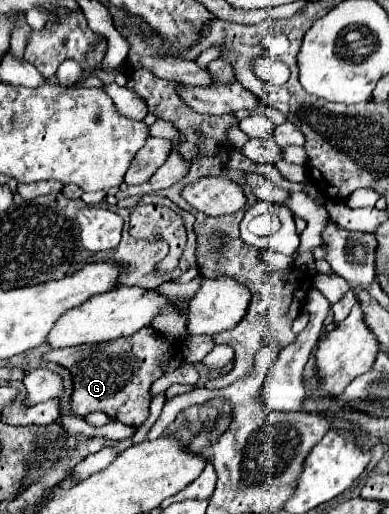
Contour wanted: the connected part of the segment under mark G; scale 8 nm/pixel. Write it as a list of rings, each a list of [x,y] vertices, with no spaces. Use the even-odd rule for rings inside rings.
[[[144,327],[130,337],[120,337],[108,343],[96,345],[76,345],[54,349],[44,357],[48,361],[68,367],[74,375],[74,393],[72,393],[72,411],[80,417],[102,411],[110,419],[116,419],[126,425],[140,427],[148,419],[150,405],[150,385],[162,375],[158,361],[170,351],[172,341],[162,335],[156,335],[152,327]]]

